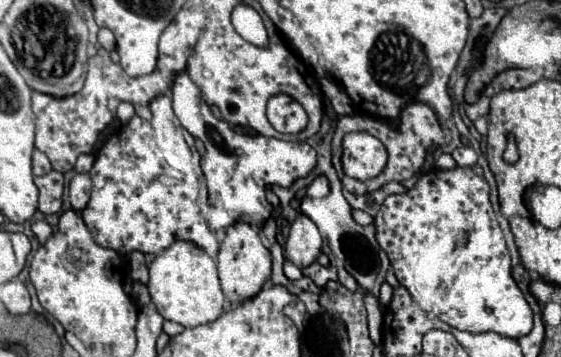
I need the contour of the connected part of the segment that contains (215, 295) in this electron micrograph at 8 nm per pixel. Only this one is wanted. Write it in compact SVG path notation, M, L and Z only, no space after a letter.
M179 240L167 250L163 250L149 266L149 294L157 312L171 322L177 322L185 328L201 326L213 322L223 312L225 294L221 292L215 260L197 244Z

